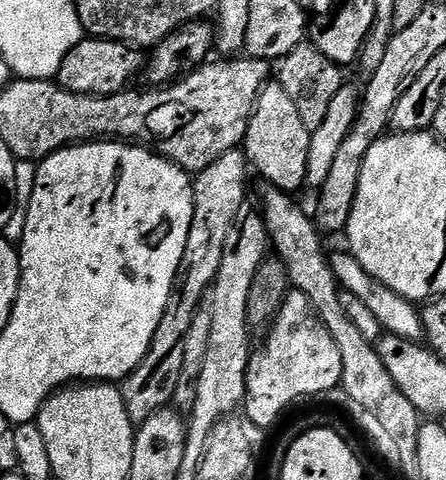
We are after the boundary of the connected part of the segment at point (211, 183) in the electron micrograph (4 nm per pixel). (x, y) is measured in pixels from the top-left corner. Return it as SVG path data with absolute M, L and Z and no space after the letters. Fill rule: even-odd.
M244 150L223 153L217 161L211 161L207 169L196 172L193 184L193 216L191 229L187 233L187 249L183 249L183 261L177 270L177 276L171 289L171 297L167 301L167 309L163 313L163 321L159 321L159 329L155 329L155 337L151 341L151 349L141 364L130 373L120 384L121 396L127 405L127 413L135 425L147 421L159 411L166 410L173 402L175 385L179 385L179 372L183 369L183 341L187 329L191 329L191 317L207 292L212 288L215 277L219 273L219 265L223 261L223 244L227 242L227 233L231 233L231 225L239 213L239 209L247 201L245 186L249 183L251 164L245 157Z

